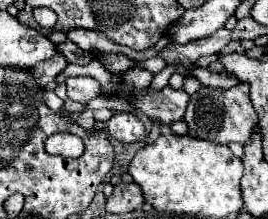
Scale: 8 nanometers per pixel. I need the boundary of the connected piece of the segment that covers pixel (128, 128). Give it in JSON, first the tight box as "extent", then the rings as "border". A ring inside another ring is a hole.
{"extent":[107,111,145,143],"border":[[[113,111],[113,117],[107,121],[107,133],[109,139],[131,143],[145,137],[145,125],[137,115],[129,111]]]}

